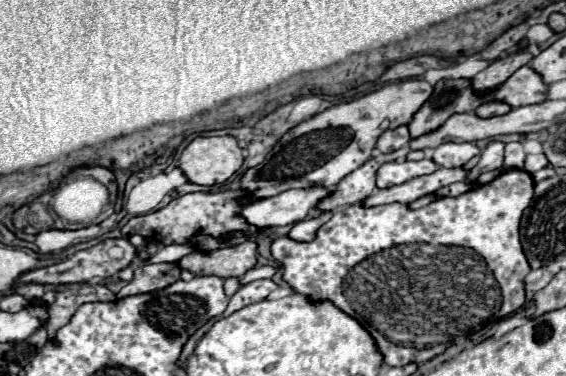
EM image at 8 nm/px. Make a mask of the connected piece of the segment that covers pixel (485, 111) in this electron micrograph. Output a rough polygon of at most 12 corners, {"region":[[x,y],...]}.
{"region":[[505,102],[481,104],[475,114],[479,118],[501,116],[511,110]]}

